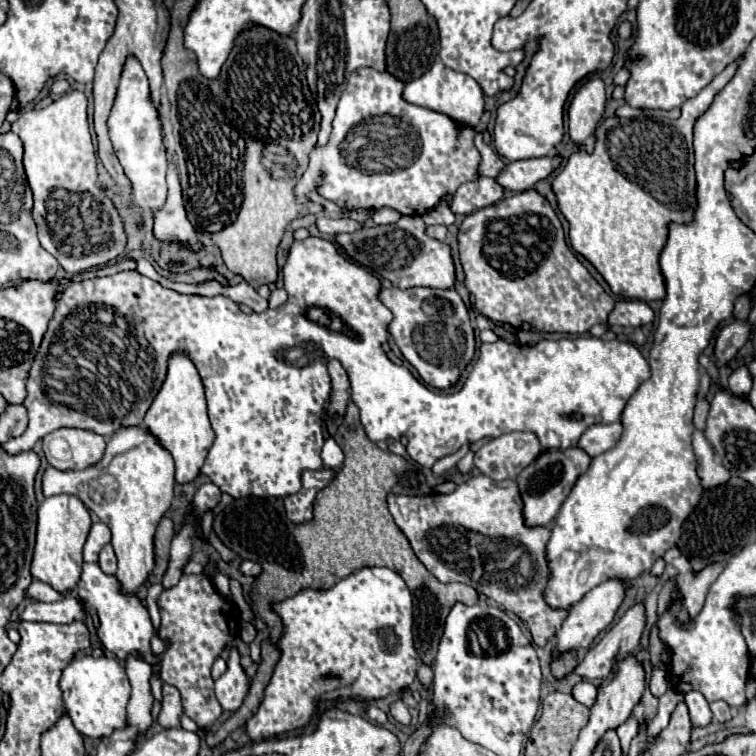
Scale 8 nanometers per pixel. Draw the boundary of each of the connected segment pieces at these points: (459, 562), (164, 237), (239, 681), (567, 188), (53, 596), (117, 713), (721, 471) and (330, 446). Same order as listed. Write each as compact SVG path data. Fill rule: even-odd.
M484 474L472 476L460 484L452 494L430 496L388 496L388 508L398 528L410 540L410 546L418 560L440 582L460 582L472 586L476 592L498 602L508 612L514 612L530 628L536 646L544 648L546 642L556 636L562 622L568 616L568 608L552 608L546 602L546 586L550 580L550 566L546 558L546 544L552 534L550 526L528 526L522 516L522 498L516 480L496 482Z
M166 146L166 156L168 156L168 172L166 172L168 198L162 208L154 210L154 236L160 242L170 242L170 244L178 242L194 252L200 252L202 240L198 238L196 230L192 228L190 220L186 218L178 170L176 170L176 164L172 160L172 152L168 146Z
M236 647L230 651L228 670L214 682L214 690L216 690L218 702L224 710L234 712L242 706L242 702L250 690L250 680L240 666L240 655Z
M739 57L736 62L732 62L730 66L726 66L726 68L724 68L724 70L722 70L698 96L686 100L684 106L682 106L682 114L680 114L678 120L654 120L654 118L642 118L642 116L640 116L640 118L606 118L606 120L598 126L598 130L596 130L598 142L596 142L594 152L592 152L590 156L588 156L586 152L582 152L582 150L576 152L576 154L572 154L572 156L566 160L566 164L562 166L562 170L556 174L554 182L552 182L552 190L554 190L556 198L558 198L558 208L560 208L560 212L564 214L564 218L566 218L568 224L570 224L570 244L572 244L572 248L574 248L578 254L582 254L584 258L590 260L590 264L604 276L604 280L610 284L610 288L612 288L612 292L614 292L616 296L622 296L622 298L628 298L628 300L642 300L642 302L662 300L662 298L666 296L666 280L664 280L664 276L662 276L662 272L660 272L658 258L660 258L660 254L662 254L662 250L664 250L664 244L666 244L666 240L668 240L668 224L672 224L672 222L676 222L676 224L688 224L688 222L694 220L694 210L696 210L696 172L694 172L694 148L692 148L694 124L696 124L698 116L702 116L702 114L710 108L710 104L714 102L714 96L730 82L730 78L734 76L734 72L736 72L736 68L738 68L740 62L742 62L741 57Z
M32 580L32 584L28 586L26 590L26 598L32 598L32 600L40 600L40 602L56 602L56 600L62 600L64 596L58 594L54 588L50 588L48 584L40 582L40 580Z
M88 654L76 656L72 664L66 666L60 678L60 690L64 698L66 712L74 728L88 738L104 738L114 730L126 728L126 704L130 698L130 684L124 666L114 658L92 658Z
M694 432L692 446L694 446L694 454L698 458L696 472L702 482L702 488L716 488L720 484L726 484L730 480L730 474L722 464L718 464L714 460L712 446L708 444L708 440L704 438L702 432Z
M328 438L324 442L324 448L322 448L322 461L324 468L339 468L344 462L344 452L342 448L336 444L334 438Z

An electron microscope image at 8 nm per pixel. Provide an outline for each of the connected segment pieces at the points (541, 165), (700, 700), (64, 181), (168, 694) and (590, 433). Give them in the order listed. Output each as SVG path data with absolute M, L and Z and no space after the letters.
M558 154L508 162L506 168L496 176L496 182L504 186L504 190L524 192L524 190L530 190L536 182L550 176L554 170L558 170L560 164L562 164L562 158Z
M696 690L686 692L684 694L684 702L686 702L688 710L690 710L690 718L692 718L694 726L706 726L706 724L710 724L712 710L710 710L708 700L702 696L702 692L696 692Z
M74 90L70 94L64 94L62 98L54 100L50 106L42 108L42 110L26 110L20 114L20 118L12 124L12 132L20 136L20 140L24 142L24 170L26 170L26 178L28 178L28 184L30 184L30 190L32 190L32 196L34 196L34 222L38 226L38 238L40 238L40 244L46 252L50 252L58 264L66 270L68 276L74 276L74 274L80 274L84 270L90 270L90 268L98 268L98 266L104 266L112 260L112 256L120 256L126 248L126 230L124 230L124 220L122 216L118 214L116 206L112 204L112 200L104 194L104 190L98 186L98 168L96 168L96 150L94 150L94 144L92 144L92 136L90 136L90 124L88 124L88 112L86 112L86 106L88 106L88 100L82 92Z
M164 684L162 694L164 694L164 700L162 700L158 724L164 726L164 728L180 728L180 716L184 714L180 692L174 686Z
M612 422L612 424L594 424L590 426L578 440L578 446L586 450L592 458L614 448L616 442L622 438L624 426L622 422Z

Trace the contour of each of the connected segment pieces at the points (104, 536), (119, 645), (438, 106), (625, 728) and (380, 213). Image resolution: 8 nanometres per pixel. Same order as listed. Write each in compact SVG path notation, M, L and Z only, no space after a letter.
M102 522L92 524L88 540L84 544L84 562L98 562L98 554L108 542L110 542L110 528Z
M84 564L84 570L82 570L80 582L78 582L78 596L96 608L98 618L100 618L98 638L102 640L106 650L114 652L118 658L126 658L130 652L138 652L150 664L160 662L160 658L152 656L152 652L150 652L150 638L154 636L154 628L150 622L148 610L140 604L138 596L122 594L120 582L114 576L104 574L98 564Z
M436 62L426 74L422 74L420 78L406 84L402 96L404 96L404 100L408 100L416 106L444 112L444 114L452 116L456 122L470 124L470 126L476 126L482 112L484 112L484 92L480 88L480 84L466 74L460 74L460 72L446 68L442 62Z
M632 714L624 724L620 724L620 726L616 728L616 734L618 734L620 742L622 742L622 750L624 750L624 752L628 750L630 740L636 736L636 732L638 732L638 724L640 724L638 716L634 716L634 714Z
M380 208L372 212L372 222L378 226L386 226L386 224L394 224L396 220L400 220L400 212L392 210L392 208Z

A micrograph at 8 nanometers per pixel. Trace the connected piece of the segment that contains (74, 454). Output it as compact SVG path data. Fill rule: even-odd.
M60 428L44 436L44 454L56 470L84 470L102 460L106 440L94 432L78 428ZM62 457L68 458L60 460Z

